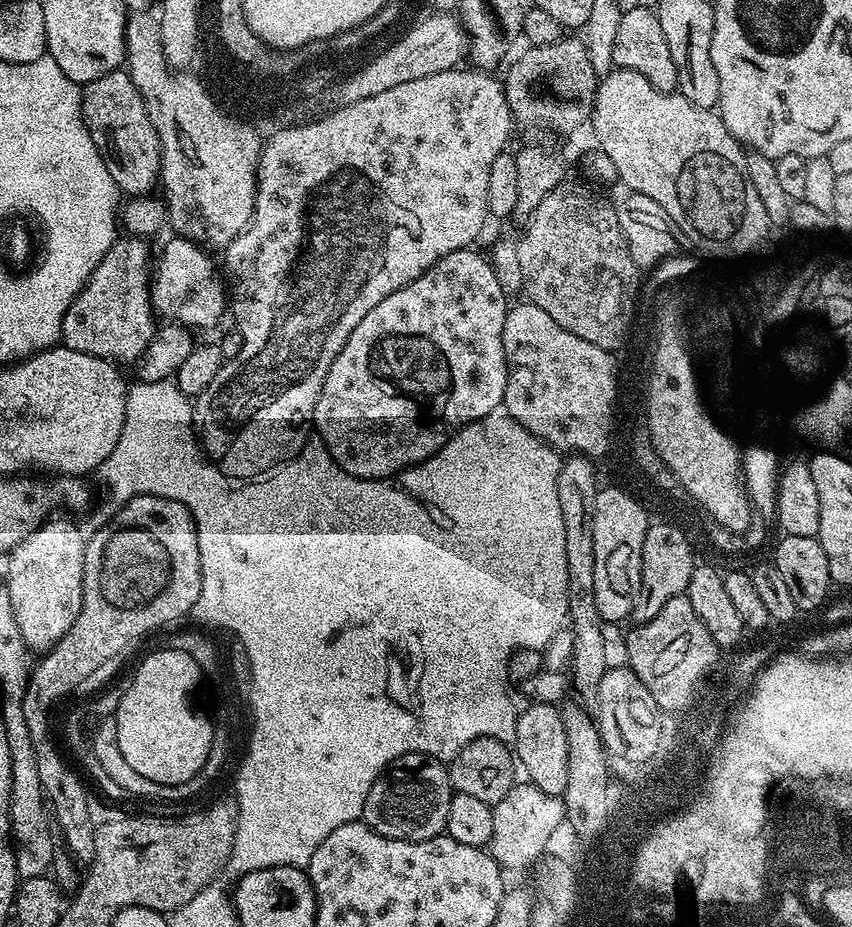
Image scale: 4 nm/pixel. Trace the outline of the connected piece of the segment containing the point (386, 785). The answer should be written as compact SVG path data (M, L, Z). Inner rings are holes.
M411 752L388 765L370 786L362 820L370 830L391 840L422 842L445 835L453 795L449 765L433 756Z

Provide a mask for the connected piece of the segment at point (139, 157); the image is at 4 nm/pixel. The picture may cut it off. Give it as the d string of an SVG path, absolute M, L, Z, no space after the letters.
M127 71L107 72L102 74L102 78L94 78L94 82L83 85L78 96L78 106L82 110L86 130L90 130L90 138L94 138L94 146L98 146L106 162L106 170L110 170L110 178L114 178L121 193L132 198L151 193L151 188L155 184L157 187L160 180L160 139L154 130L154 122L150 122L146 102L138 86L134 86L134 82L128 77Z

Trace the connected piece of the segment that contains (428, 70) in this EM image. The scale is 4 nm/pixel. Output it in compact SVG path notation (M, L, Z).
M431 15L418 21L408 33L404 32L395 39L384 52L378 53L351 74L345 75L338 84L339 103L362 102L362 98L374 98L374 94L382 94L382 90L390 90L390 86L402 86L402 82L414 82L414 78L426 78L426 74L442 74L442 70L457 67L470 48L468 33L455 15Z

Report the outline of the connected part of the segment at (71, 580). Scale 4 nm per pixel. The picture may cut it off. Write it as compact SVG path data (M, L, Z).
M49 518L45 520L38 530L31 532L25 540L11 549L9 556L12 557L8 560L8 600L6 600L6 604L7 607L11 609L14 618L17 619L22 638L25 639L25 646L36 654L43 654L47 652L48 649L54 647L66 634L66 630L70 630L70 626L76 624L78 614L82 610L82 574L84 573L84 546L86 536L85 533L80 533L80 528L74 521L56 519L57 518Z

